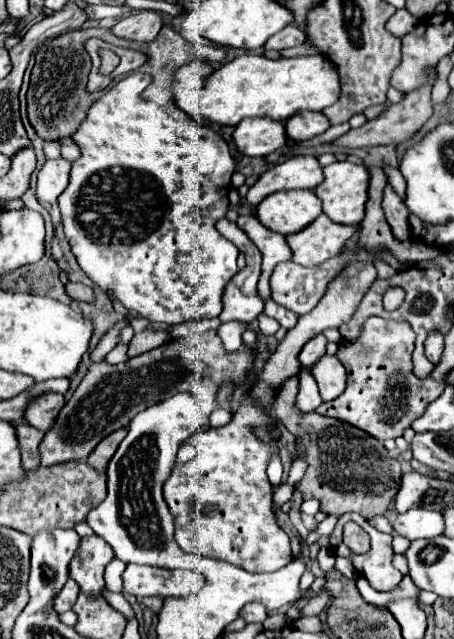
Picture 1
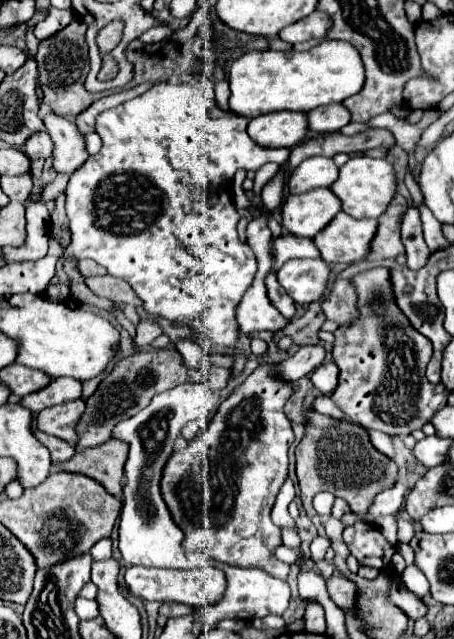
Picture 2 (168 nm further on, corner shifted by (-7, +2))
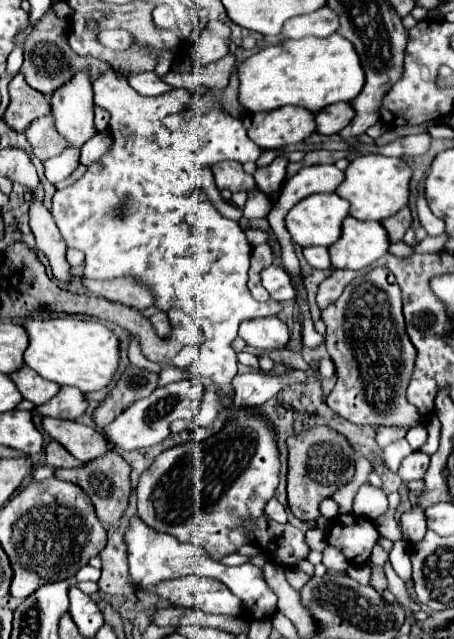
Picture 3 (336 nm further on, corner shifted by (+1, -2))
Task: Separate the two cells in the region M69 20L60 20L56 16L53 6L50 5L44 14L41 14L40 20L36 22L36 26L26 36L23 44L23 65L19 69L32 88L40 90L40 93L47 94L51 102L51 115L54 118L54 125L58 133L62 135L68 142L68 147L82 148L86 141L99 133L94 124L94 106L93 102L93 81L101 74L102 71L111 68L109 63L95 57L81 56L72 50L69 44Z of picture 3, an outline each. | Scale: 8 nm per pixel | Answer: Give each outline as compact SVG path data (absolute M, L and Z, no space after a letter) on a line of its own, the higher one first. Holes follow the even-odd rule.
M50 5L44 14L41 14L40 20L36 22L36 26L26 36L23 44L23 65L19 69L32 88L40 90L40 93L47 94L51 97L56 89L64 85L64 82L69 81L77 70L88 70L91 74L91 81L97 79L102 71L111 68L109 63L95 57L81 56L72 50L69 44L69 20L60 20L56 16L53 6Z
M77 70L49 97L51 115L68 147L82 148L99 133L94 124L93 81L88 70Z

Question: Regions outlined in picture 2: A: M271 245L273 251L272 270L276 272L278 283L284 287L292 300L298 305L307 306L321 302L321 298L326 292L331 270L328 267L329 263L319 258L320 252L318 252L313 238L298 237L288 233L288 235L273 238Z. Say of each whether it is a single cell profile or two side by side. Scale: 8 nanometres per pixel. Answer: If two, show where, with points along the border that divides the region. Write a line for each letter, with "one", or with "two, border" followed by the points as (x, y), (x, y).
A: two, border (318, 258), (291, 258), (276, 272)

